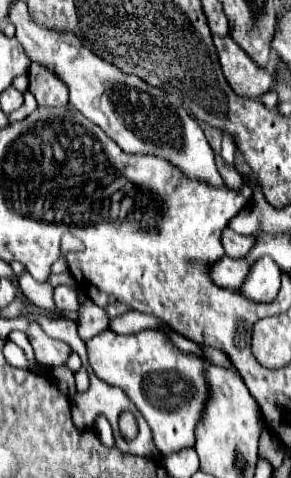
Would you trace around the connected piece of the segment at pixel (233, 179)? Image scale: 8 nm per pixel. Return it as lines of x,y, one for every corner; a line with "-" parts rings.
216,156
216,166
218,166
218,172
222,174
224,182
228,184
228,188
234,188
234,190
240,190
244,186
244,178
240,176
240,172
236,172
232,166
226,166
222,162
222,156

